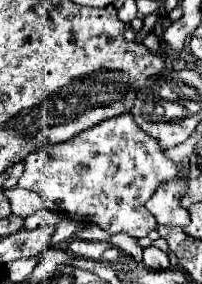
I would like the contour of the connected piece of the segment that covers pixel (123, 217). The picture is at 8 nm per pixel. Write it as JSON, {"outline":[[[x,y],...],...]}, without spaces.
{"outline":[[[122,114],[118,118],[110,118],[106,122],[100,122],[98,126],[92,126],[78,136],[60,142],[60,144],[44,144],[34,148],[24,158],[24,172],[18,180],[20,188],[38,192],[44,206],[52,212],[60,212],[66,216],[72,216],[78,222],[94,222],[108,234],[126,232],[134,238],[148,236],[150,230],[156,228],[154,216],[146,210],[146,200],[156,192],[160,184],[166,184],[178,174],[176,164],[164,154],[160,142],[156,138],[150,138],[144,134],[138,124],[134,122],[132,114]]]}

